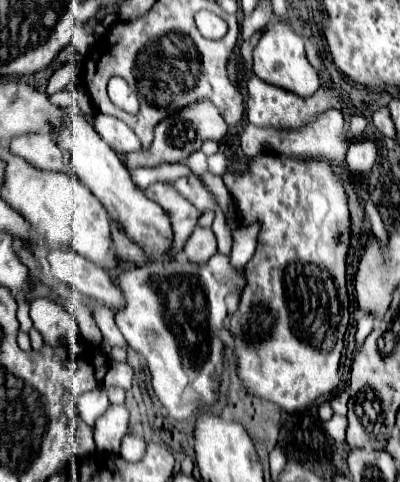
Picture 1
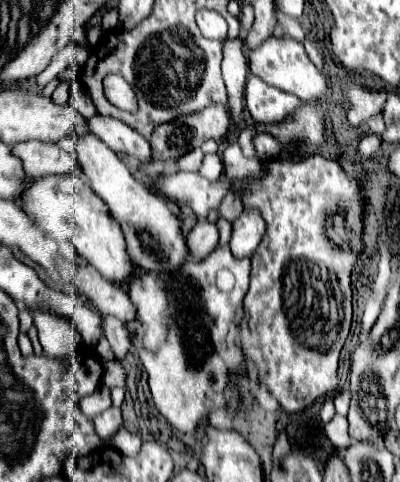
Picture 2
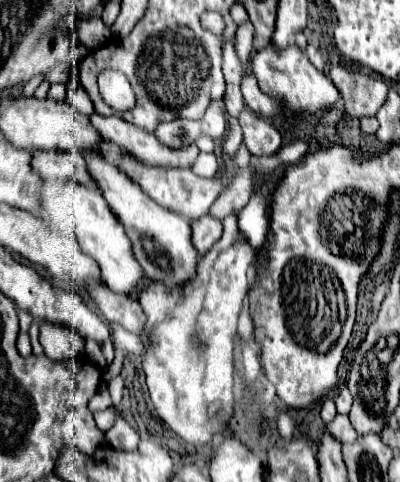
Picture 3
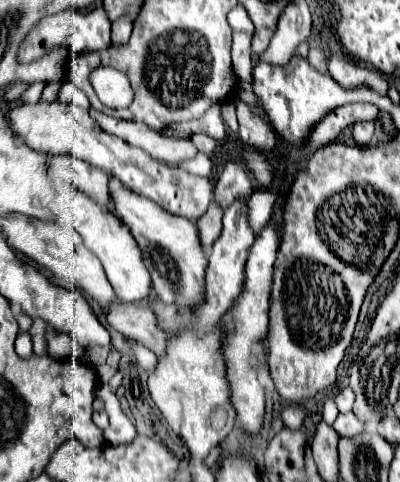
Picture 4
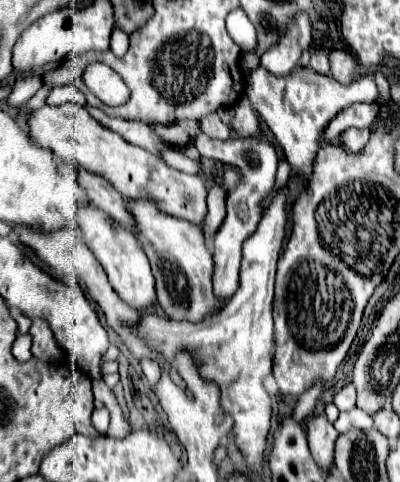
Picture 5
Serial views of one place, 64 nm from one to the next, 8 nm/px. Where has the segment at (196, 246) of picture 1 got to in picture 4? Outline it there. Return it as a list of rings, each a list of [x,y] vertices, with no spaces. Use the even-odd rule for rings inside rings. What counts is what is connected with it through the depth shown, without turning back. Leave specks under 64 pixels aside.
[[[212,204],[208,208],[208,212],[196,222],[196,228],[198,228],[202,246],[210,248],[214,244],[216,236],[220,236],[220,232],[222,232],[222,210],[216,204]]]

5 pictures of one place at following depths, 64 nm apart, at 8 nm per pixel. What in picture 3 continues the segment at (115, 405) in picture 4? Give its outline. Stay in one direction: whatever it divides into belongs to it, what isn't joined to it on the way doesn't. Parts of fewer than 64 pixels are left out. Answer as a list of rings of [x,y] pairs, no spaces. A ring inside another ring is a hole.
[[[118,416],[118,420],[114,422],[112,430],[106,432],[106,442],[112,444],[116,450],[134,452],[134,450],[138,448],[138,440],[140,440],[140,438],[138,438],[136,430],[134,430],[128,422],[124,422],[120,416]]]

